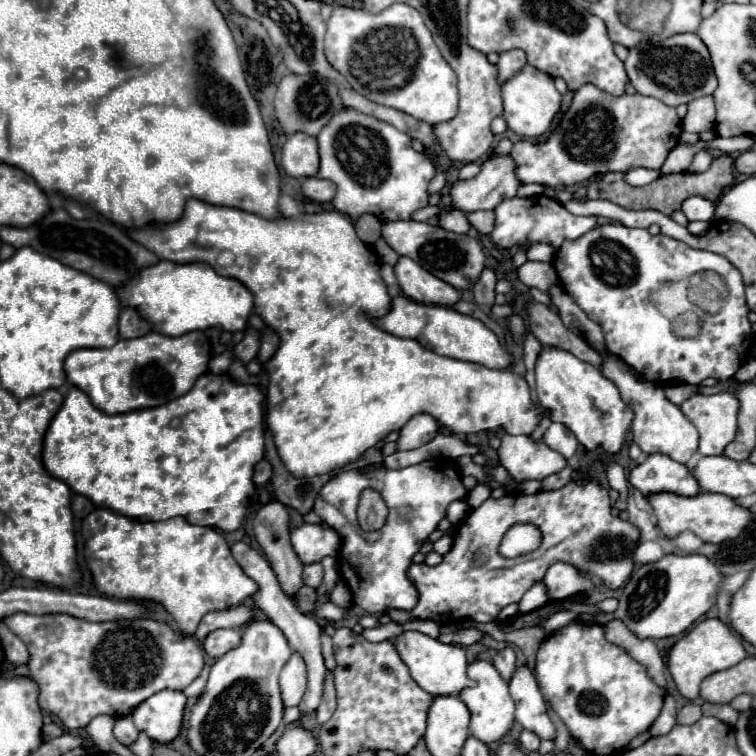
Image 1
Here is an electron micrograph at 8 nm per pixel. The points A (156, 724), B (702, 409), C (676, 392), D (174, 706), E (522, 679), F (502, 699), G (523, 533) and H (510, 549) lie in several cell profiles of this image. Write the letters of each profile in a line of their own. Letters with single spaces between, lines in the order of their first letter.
A D
B
C
E
F
G H

